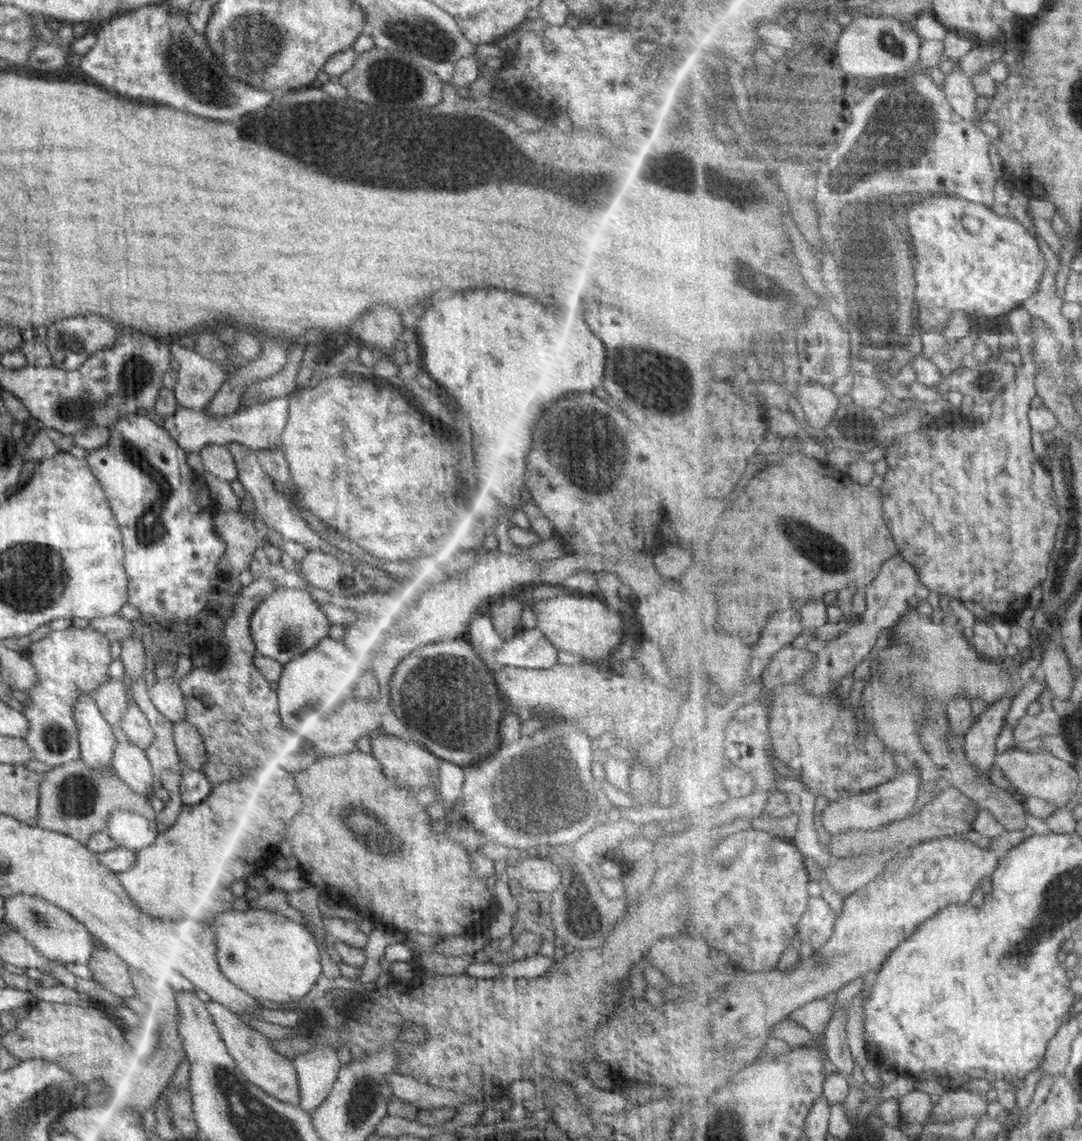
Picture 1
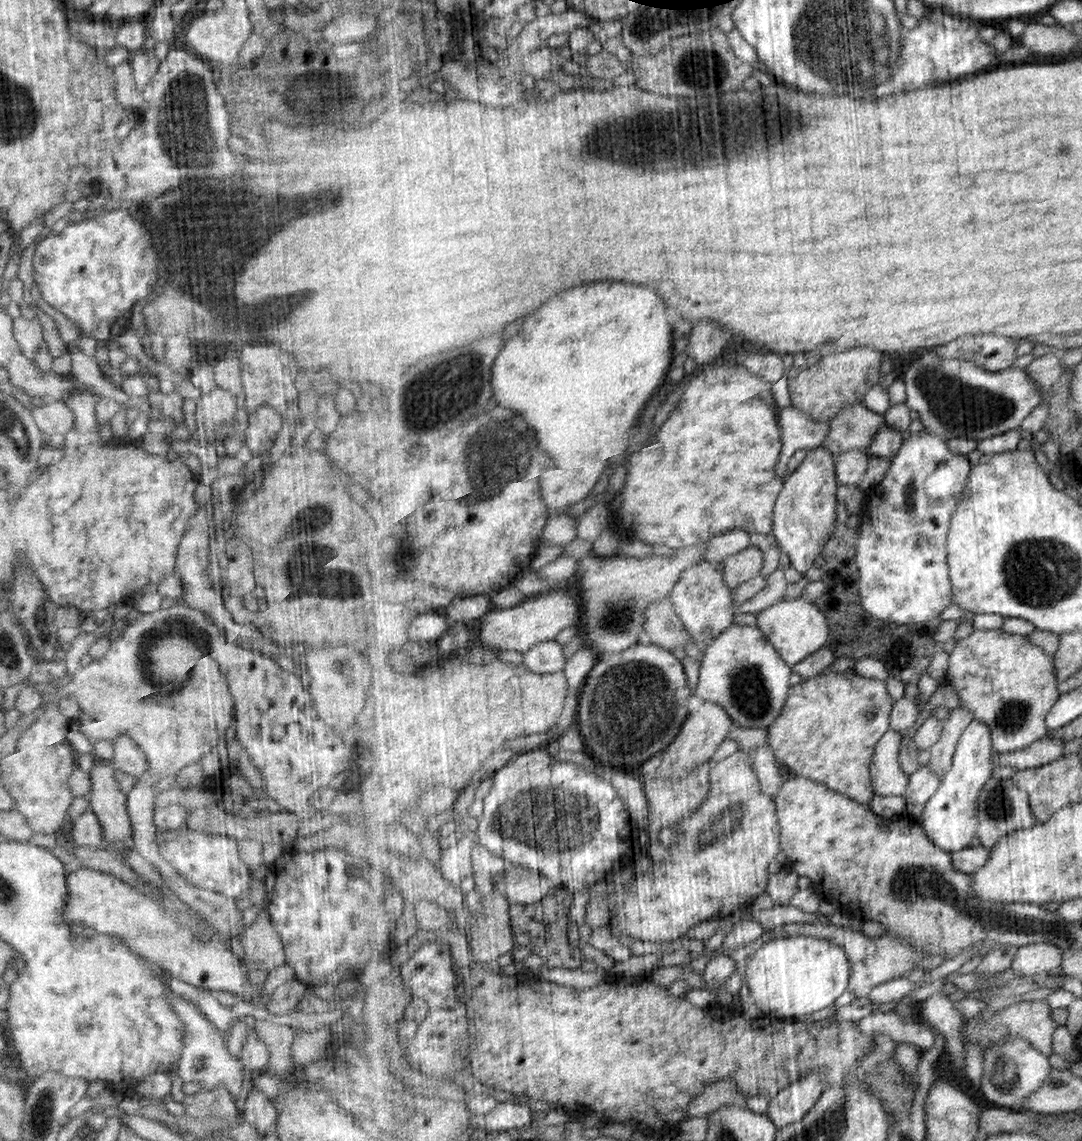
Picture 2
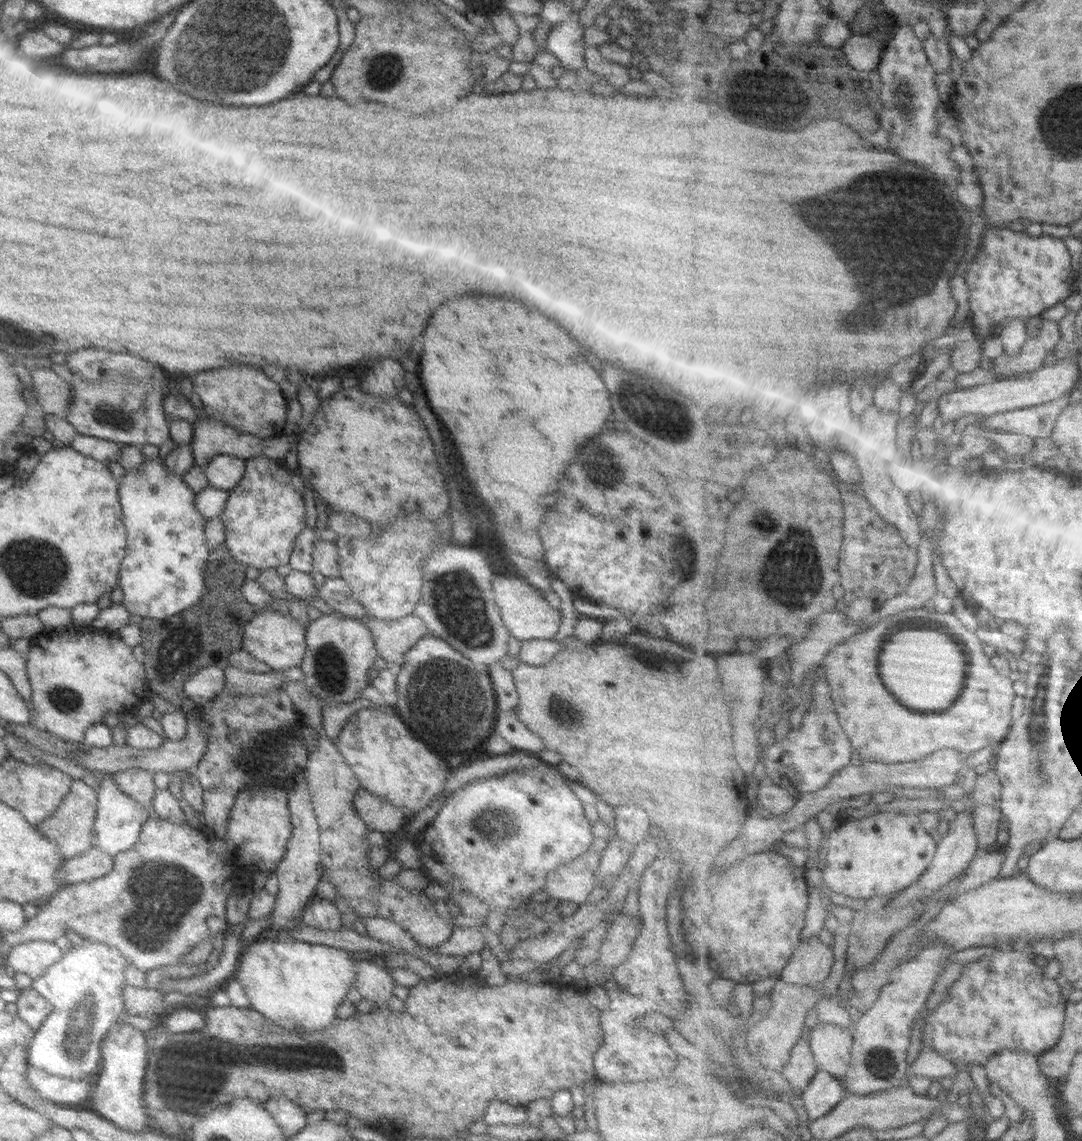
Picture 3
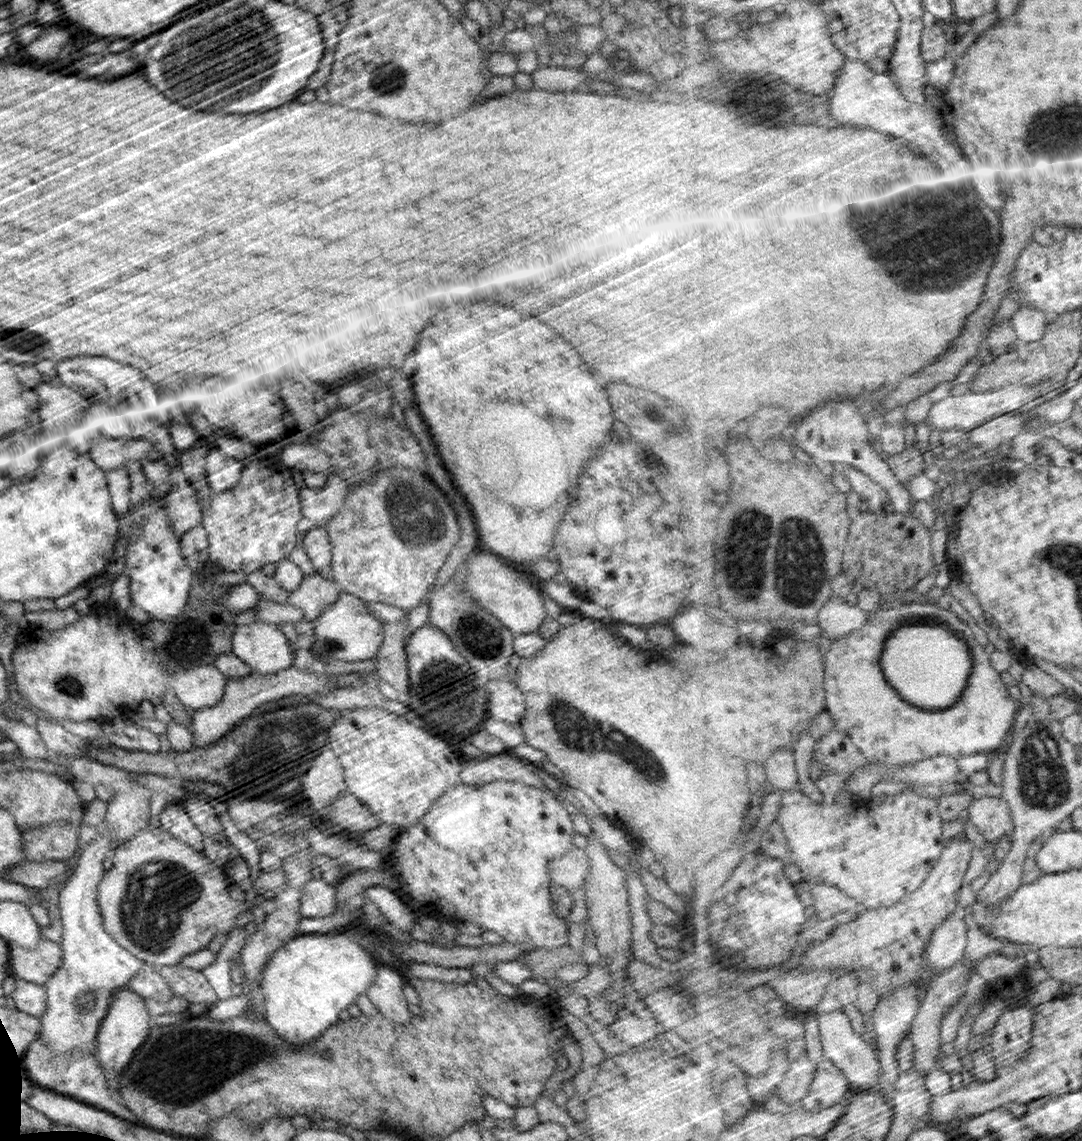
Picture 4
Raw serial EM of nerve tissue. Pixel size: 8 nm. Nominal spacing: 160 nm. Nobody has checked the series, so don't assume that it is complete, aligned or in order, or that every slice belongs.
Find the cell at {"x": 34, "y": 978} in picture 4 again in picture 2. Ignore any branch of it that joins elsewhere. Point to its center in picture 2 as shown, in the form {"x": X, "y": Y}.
{"x": 1036, "y": 958}

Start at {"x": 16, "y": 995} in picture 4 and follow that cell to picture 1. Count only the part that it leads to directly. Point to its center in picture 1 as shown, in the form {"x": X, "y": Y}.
{"x": 89, "y": 1047}

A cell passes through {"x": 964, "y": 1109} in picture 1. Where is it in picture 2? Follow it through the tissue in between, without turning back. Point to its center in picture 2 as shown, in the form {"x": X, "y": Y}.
{"x": 154, "y": 1131}

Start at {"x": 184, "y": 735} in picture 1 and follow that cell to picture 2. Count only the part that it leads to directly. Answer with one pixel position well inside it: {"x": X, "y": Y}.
{"x": 888, "y": 779}

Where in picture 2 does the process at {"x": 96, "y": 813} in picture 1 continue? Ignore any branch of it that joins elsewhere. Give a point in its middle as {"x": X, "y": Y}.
{"x": 1002, "y": 809}

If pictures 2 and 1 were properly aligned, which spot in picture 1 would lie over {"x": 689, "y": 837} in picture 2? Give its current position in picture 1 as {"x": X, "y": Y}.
{"x": 387, "y": 827}

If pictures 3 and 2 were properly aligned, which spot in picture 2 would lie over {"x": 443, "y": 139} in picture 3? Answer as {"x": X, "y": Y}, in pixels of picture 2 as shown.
{"x": 642, "y": 137}

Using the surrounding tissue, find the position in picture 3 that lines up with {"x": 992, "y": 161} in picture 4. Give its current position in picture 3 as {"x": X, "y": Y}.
{"x": 991, "y": 154}

